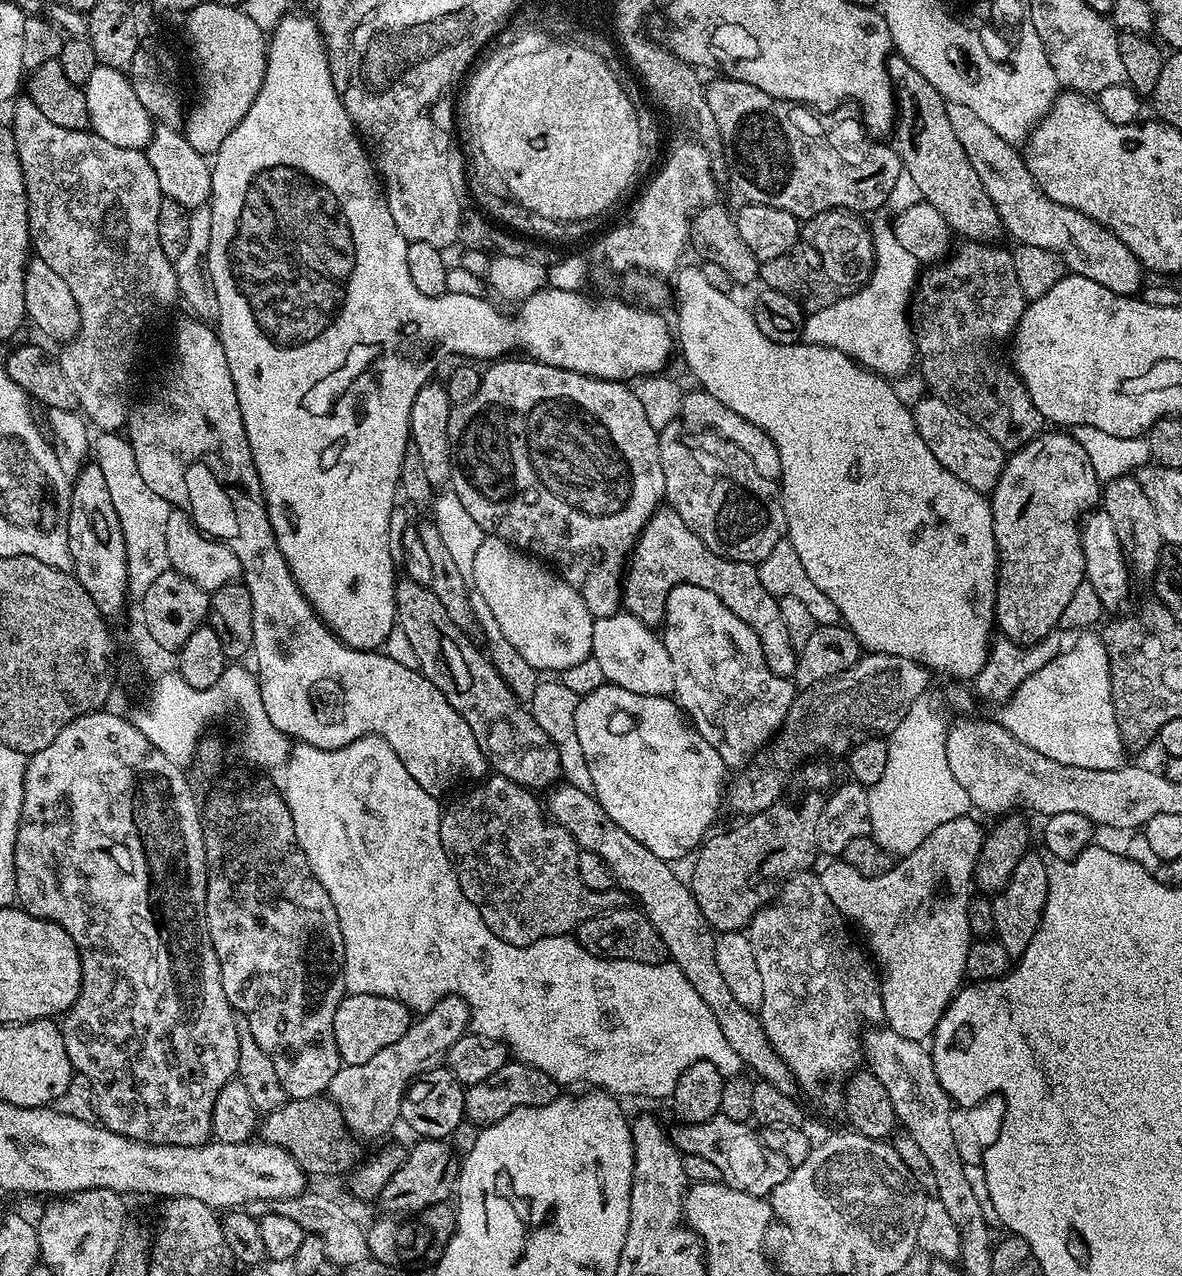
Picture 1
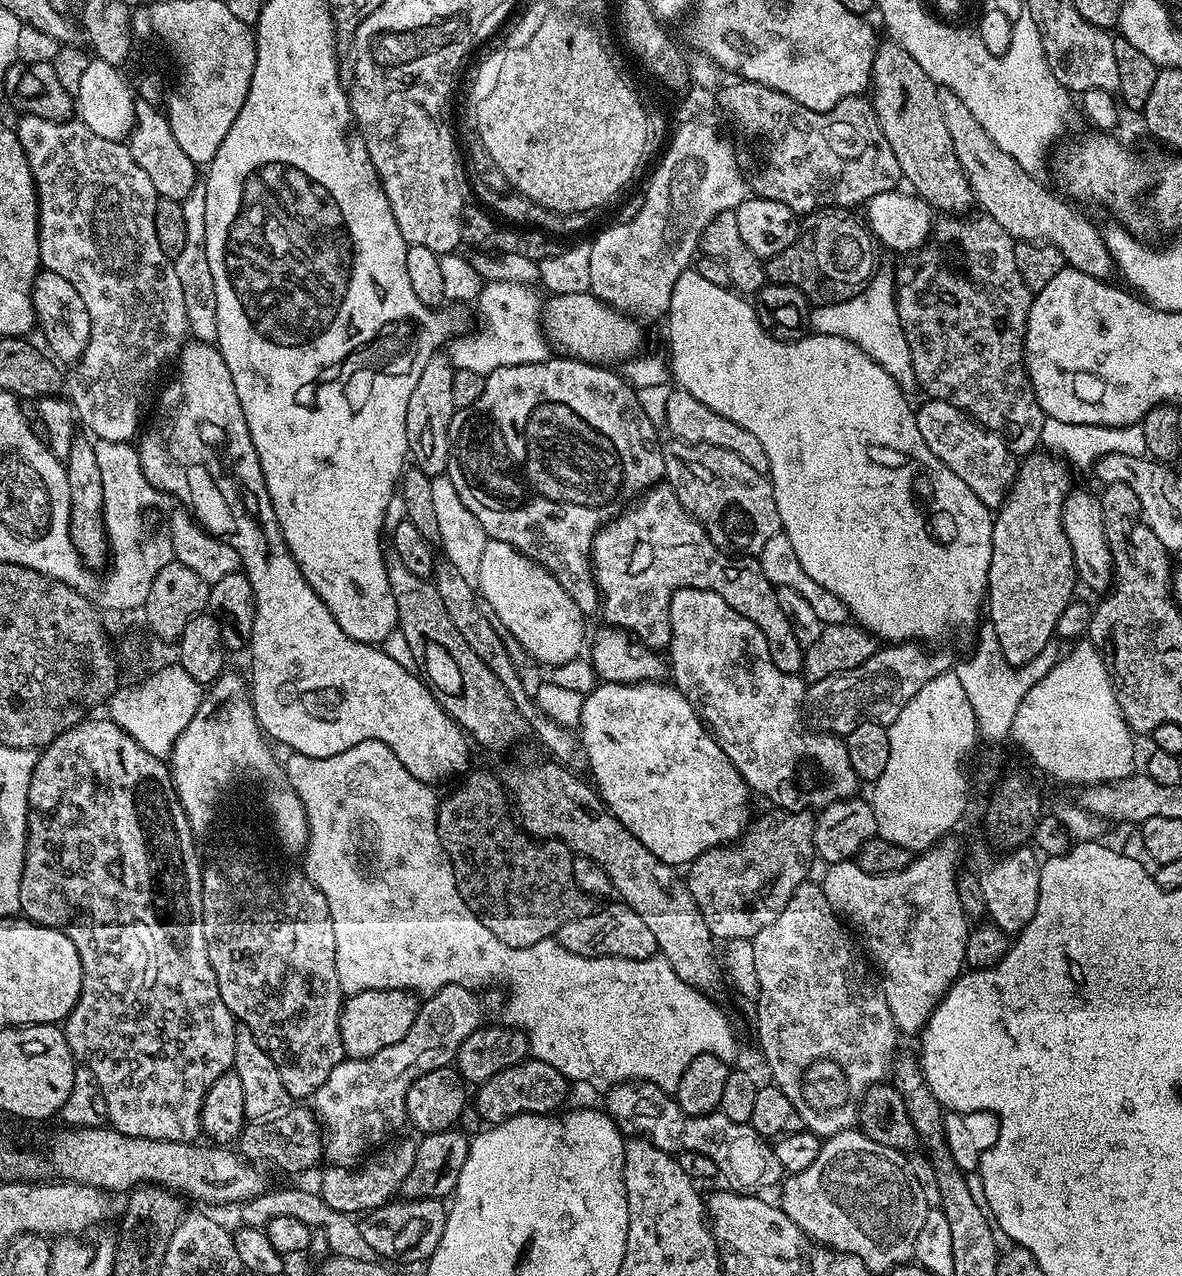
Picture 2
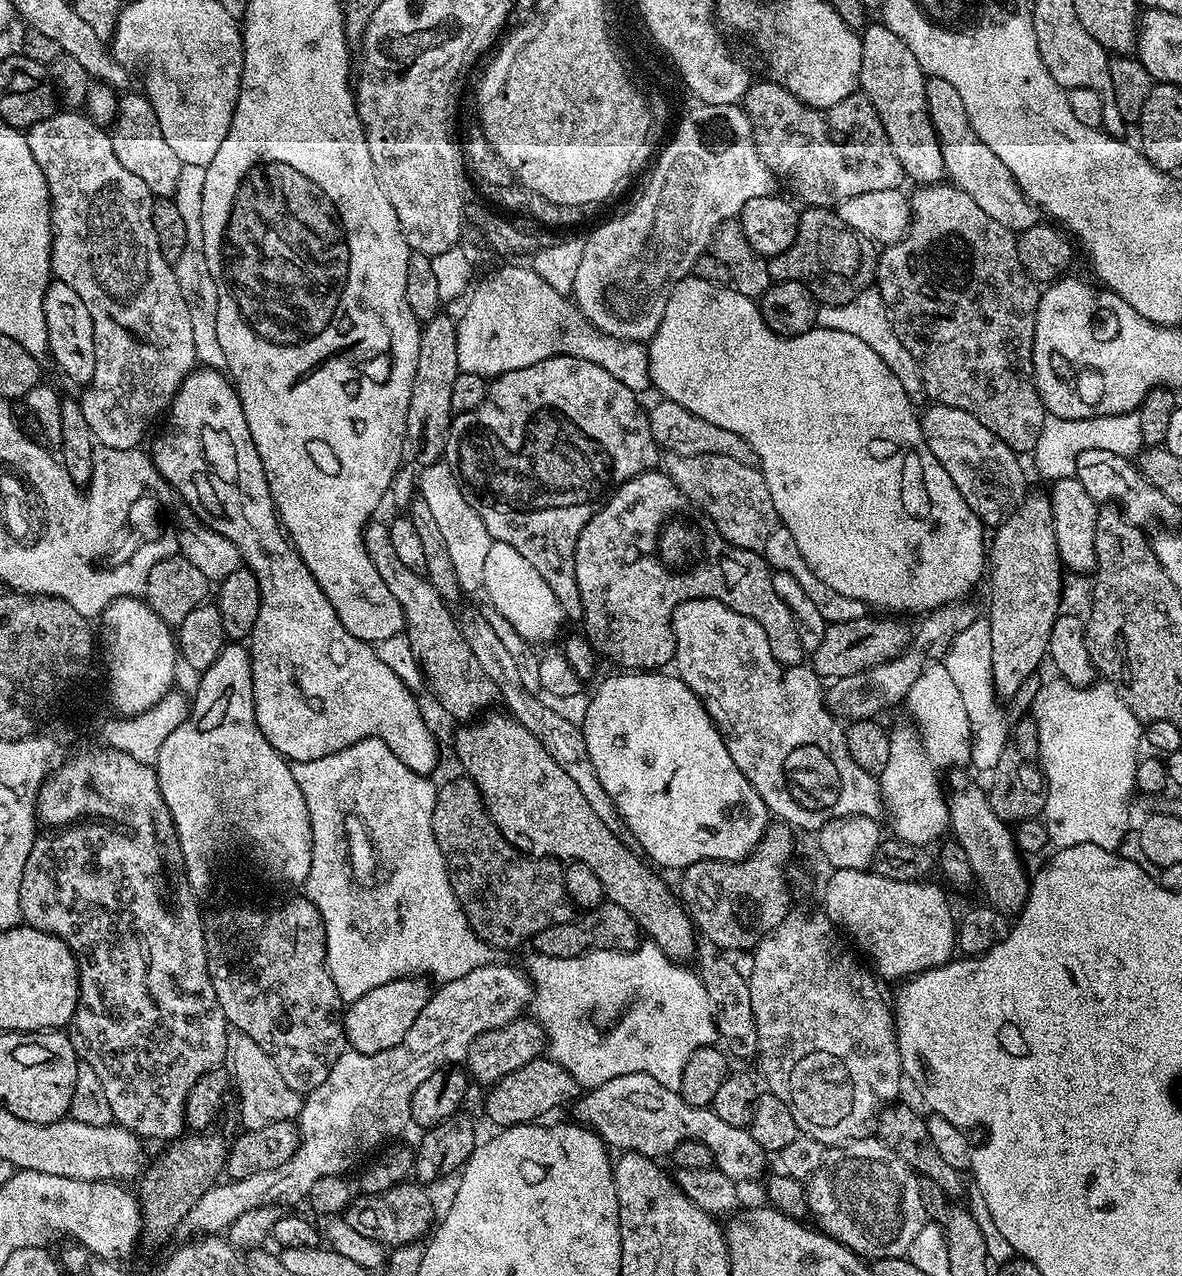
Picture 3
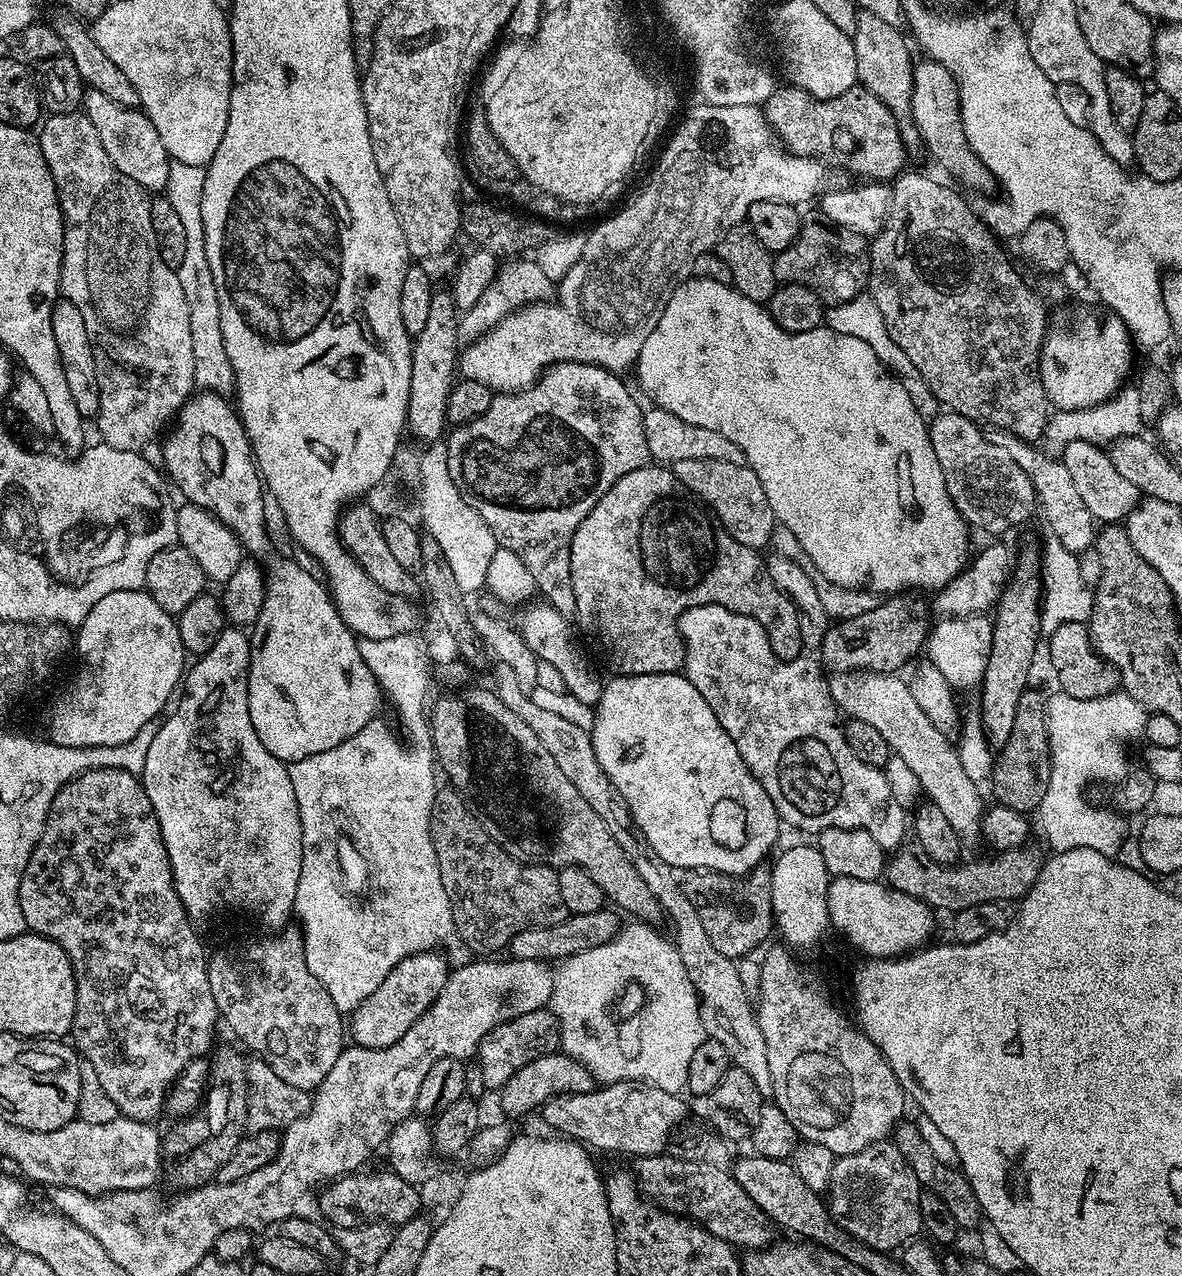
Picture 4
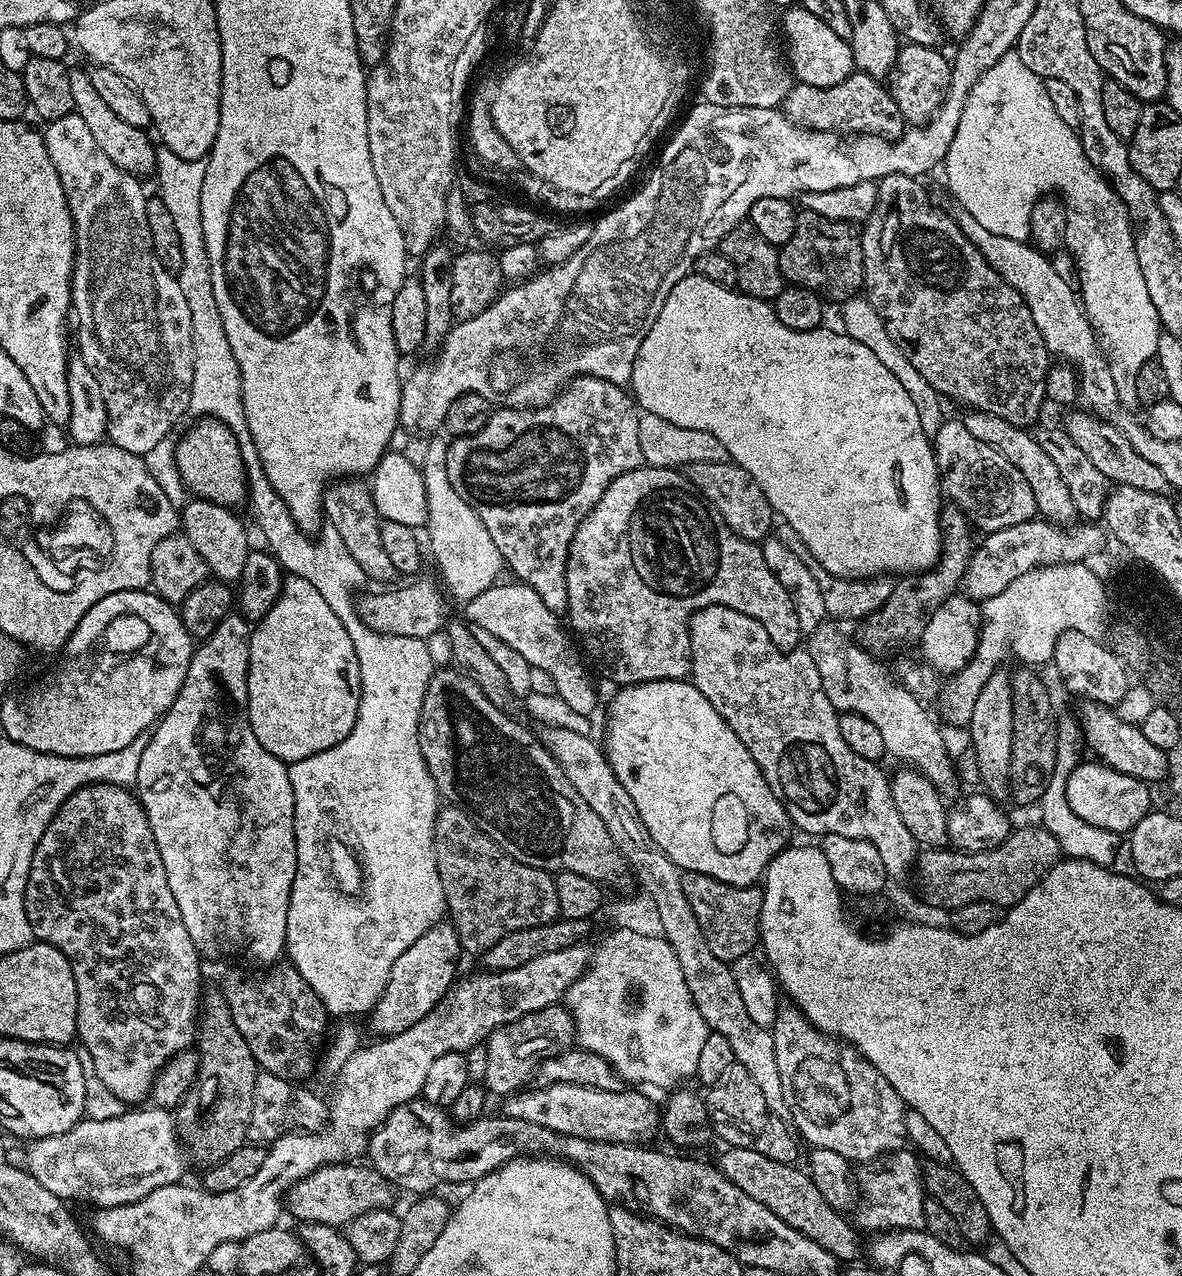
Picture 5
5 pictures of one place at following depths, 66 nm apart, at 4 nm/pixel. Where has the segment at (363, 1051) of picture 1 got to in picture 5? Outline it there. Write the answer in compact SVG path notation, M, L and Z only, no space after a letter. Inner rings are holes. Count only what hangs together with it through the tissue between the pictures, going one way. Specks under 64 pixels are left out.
M441 922L426 930L410 950L405 950L398 962L390 970L390 978L386 982L386 990L378 998L372 1011L367 1013L368 1024L377 1033L377 1037L397 1036L402 1030L410 1030L414 1022L422 1022L430 1010L440 1005L440 1001L448 995L453 984L457 983L456 963L462 957L460 939L451 923Z

